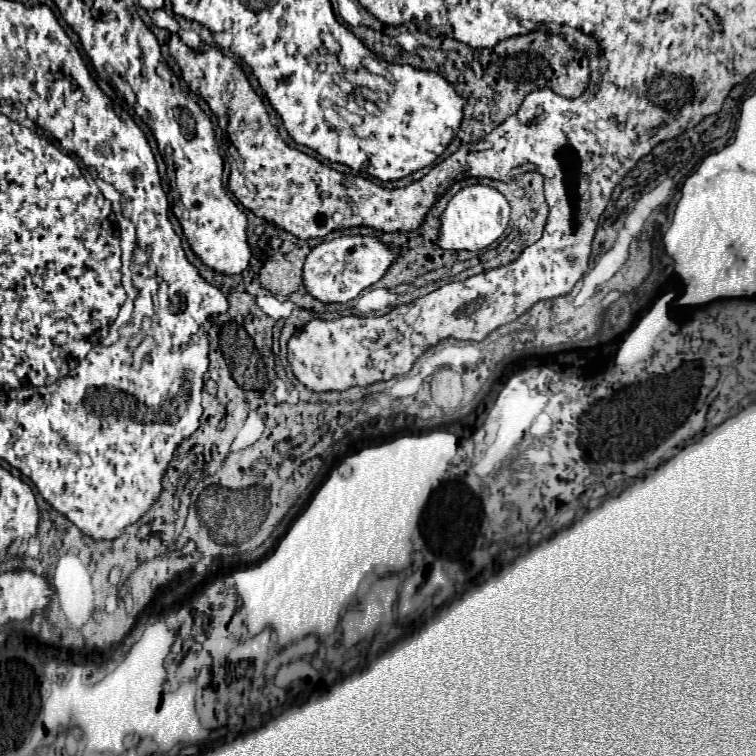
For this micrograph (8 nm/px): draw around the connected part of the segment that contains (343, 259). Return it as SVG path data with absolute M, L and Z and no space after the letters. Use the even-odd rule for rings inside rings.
M342 235L332 241L316 245L304 263L304 285L308 293L324 303L346 303L360 295L360 291L378 283L380 277L396 263L400 257L400 247L390 247L370 235Z

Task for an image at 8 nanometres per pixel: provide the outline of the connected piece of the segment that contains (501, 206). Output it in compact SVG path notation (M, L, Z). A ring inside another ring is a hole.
M470 185L460 189L440 215L440 231L436 245L446 251L482 251L490 247L506 231L510 219L510 203L506 197L488 185Z

